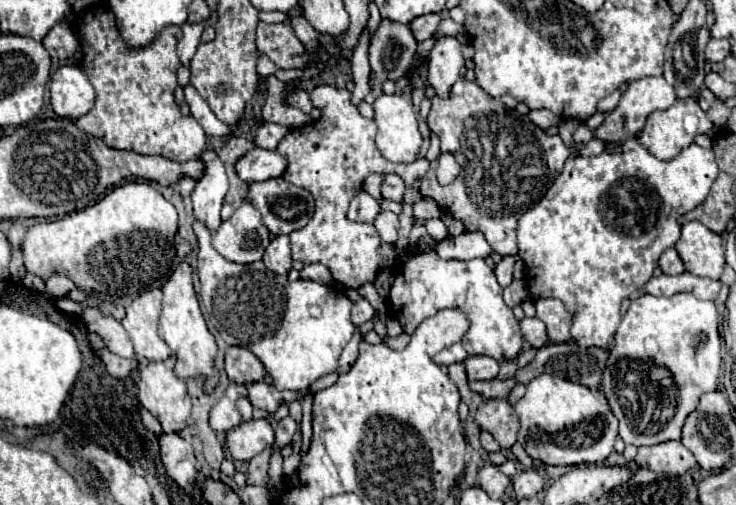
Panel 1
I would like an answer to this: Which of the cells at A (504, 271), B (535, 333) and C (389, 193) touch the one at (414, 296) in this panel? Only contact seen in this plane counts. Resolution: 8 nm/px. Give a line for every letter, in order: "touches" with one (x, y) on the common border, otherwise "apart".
A: touches (497, 279)
B: touches (522, 334)
C: apart

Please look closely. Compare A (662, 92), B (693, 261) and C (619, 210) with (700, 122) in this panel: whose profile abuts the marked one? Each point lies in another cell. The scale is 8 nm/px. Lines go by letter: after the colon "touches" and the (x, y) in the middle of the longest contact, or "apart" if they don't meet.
A: touches (654, 111)
B: apart
C: touches (655, 155)

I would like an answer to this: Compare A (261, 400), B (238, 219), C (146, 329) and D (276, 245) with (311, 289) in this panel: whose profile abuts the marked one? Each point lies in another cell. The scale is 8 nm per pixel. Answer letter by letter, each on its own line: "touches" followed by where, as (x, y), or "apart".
A: touches (286, 389)
B: touches (229, 259)
C: apart
D: touches (271, 270)

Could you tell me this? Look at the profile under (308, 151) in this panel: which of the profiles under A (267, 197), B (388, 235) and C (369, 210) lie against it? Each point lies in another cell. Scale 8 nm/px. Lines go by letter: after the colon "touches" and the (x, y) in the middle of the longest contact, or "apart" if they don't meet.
A: touches (309, 193)
B: touches (377, 233)
C: touches (347, 210)

